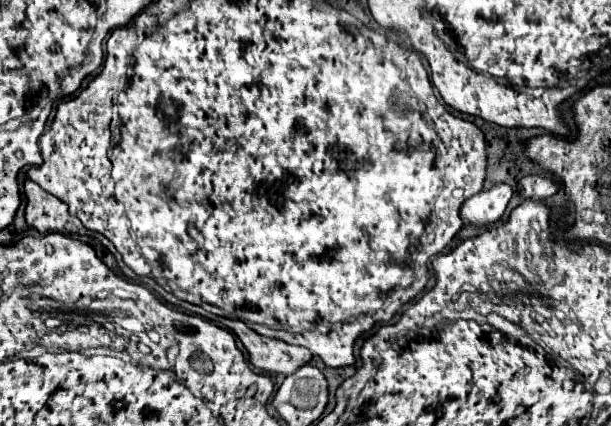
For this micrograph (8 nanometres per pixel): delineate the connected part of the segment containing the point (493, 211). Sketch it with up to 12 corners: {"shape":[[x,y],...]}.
{"shape":[[508,185],[482,191],[460,209],[464,223],[496,223],[512,197]]}

